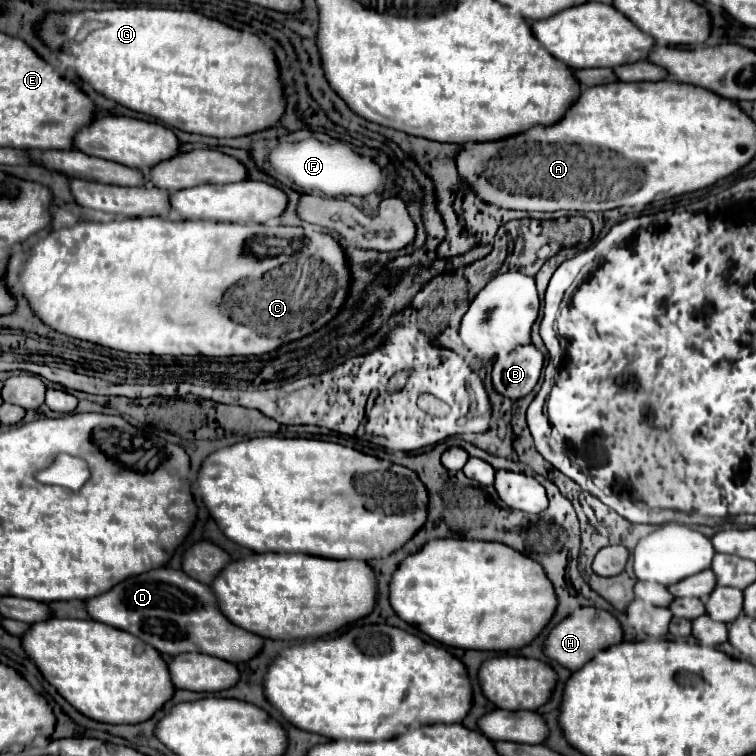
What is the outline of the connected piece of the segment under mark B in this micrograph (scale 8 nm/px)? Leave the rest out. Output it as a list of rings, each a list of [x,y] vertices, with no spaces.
[[[534,344],[516,346],[512,352],[496,358],[492,368],[494,388],[512,400],[518,400],[536,386],[542,366],[544,354]]]

